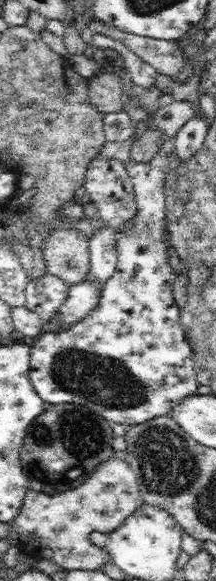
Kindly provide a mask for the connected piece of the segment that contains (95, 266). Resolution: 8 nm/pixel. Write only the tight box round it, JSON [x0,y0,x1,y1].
[87,225,117,285]

